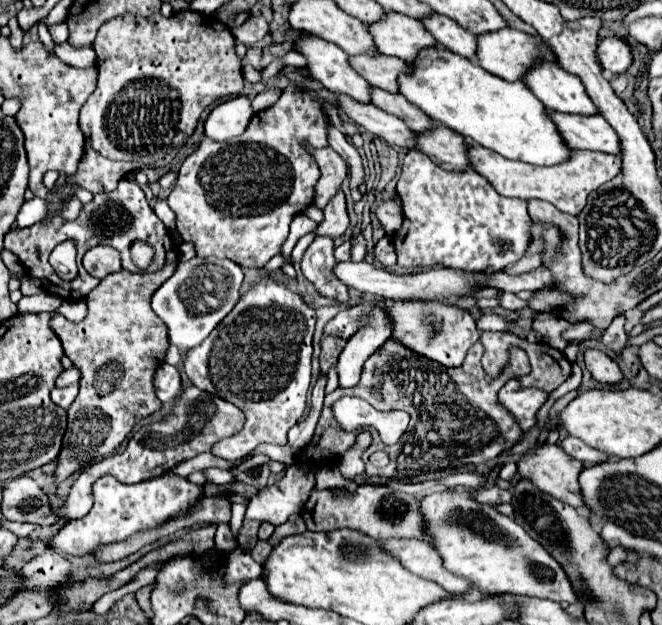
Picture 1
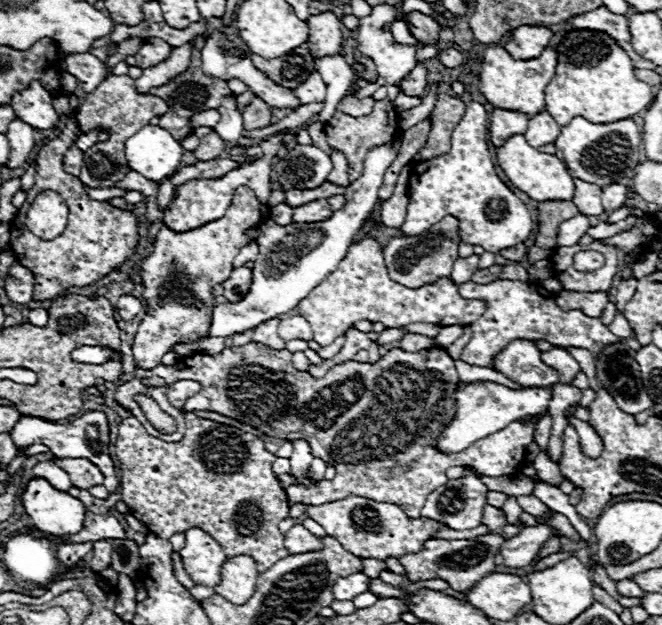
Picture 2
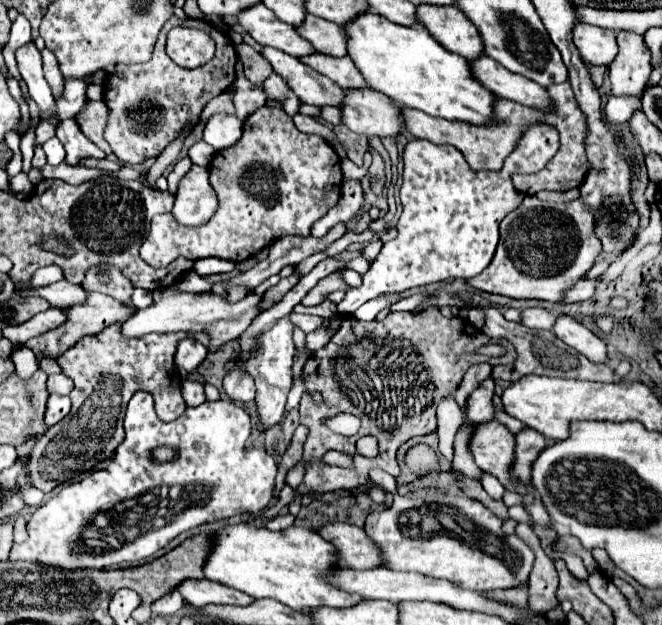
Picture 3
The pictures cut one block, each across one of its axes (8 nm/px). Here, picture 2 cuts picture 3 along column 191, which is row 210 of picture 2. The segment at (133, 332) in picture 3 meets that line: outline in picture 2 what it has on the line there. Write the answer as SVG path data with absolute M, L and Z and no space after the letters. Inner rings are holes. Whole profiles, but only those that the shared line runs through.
M314 200L294 208L294 222L322 222L332 216L332 210L326 200Z

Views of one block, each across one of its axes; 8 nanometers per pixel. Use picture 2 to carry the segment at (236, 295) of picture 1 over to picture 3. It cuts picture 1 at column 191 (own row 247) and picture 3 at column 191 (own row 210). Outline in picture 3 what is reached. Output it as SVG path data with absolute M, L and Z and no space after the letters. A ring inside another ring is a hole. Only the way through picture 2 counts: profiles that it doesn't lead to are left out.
M186 336L184 340L180 340L178 350L176 350L176 358L174 358L176 368L194 372L198 368L198 364L206 358L206 354L208 354L208 350L204 344L196 342L192 336Z

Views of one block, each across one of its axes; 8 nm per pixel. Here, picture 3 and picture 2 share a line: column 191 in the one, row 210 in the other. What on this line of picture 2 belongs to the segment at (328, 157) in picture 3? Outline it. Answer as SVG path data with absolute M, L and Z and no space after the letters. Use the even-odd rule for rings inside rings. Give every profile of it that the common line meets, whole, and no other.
M248 186L236 188L228 212L202 228L174 234L170 228L162 226L156 234L154 252L142 262L142 284L146 316L138 326L132 342L134 366L152 370L162 364L162 356L170 352L176 344L190 344L208 334L214 294L212 288L228 280L232 272L232 262L250 238L244 236L246 228L256 228L260 222L260 202Z

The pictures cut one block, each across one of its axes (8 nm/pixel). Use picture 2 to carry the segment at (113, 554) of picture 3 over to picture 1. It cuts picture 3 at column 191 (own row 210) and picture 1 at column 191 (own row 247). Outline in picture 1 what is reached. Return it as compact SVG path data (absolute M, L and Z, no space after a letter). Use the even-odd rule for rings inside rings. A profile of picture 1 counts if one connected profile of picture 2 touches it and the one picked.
M176 472L148 478L136 484L122 484L114 476L106 474L92 484L92 498L94 506L84 518L64 522L58 532L50 536L50 546L56 552L68 556L84 556L96 552L100 546L122 542L146 530L160 528L170 520L190 514L204 498L204 486L194 484Z

